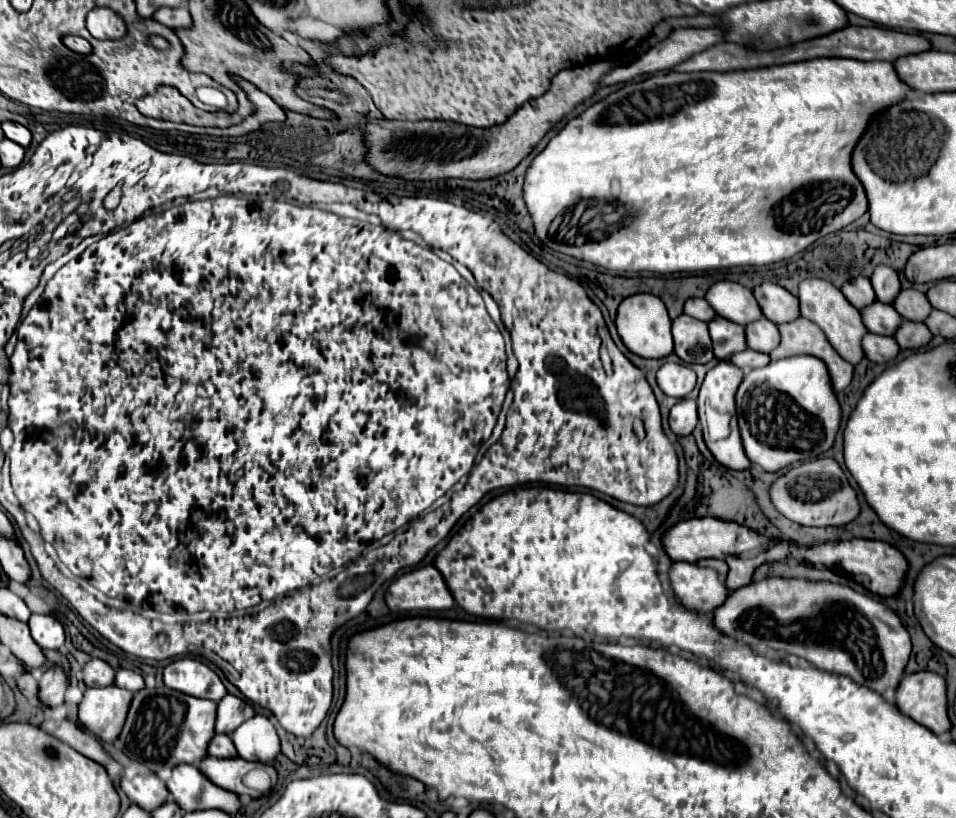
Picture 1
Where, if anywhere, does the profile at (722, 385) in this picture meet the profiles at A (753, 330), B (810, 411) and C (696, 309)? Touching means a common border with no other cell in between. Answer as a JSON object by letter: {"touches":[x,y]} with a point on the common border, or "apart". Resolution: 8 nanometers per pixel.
{"A":"apart","B":{"touches":[735,401]},"C":"apart"}

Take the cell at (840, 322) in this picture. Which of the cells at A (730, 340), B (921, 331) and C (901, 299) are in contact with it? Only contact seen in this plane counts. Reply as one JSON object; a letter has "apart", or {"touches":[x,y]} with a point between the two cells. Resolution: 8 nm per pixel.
{"A":"apart","B":"apart","C":"apart"}

